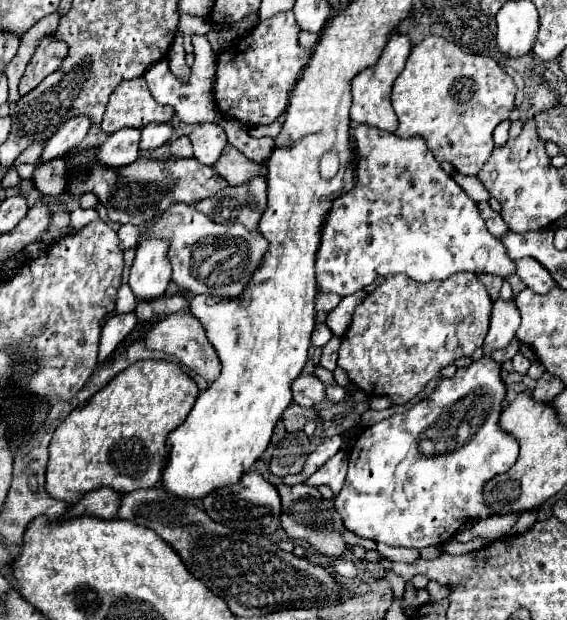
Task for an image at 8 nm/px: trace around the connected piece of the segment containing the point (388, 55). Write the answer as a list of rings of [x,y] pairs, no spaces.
[[[393,32],[377,60],[375,66],[361,70],[353,82],[351,82],[351,94],[353,94],[353,104],[351,104],[351,120],[355,124],[369,124],[369,126],[377,126],[381,130],[393,132],[397,126],[397,118],[395,112],[391,108],[389,96],[391,96],[391,86],[393,86],[393,78],[401,74],[407,58],[409,58],[409,50],[411,50],[411,40],[407,38],[407,34],[397,34]]]

